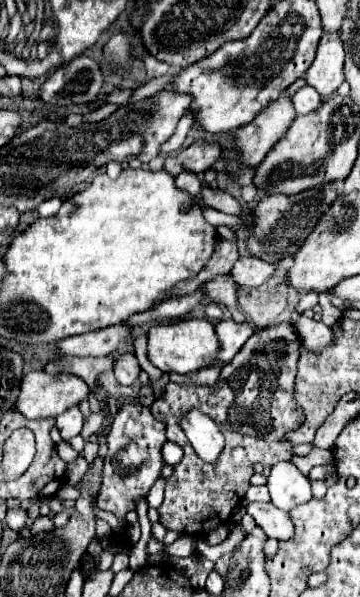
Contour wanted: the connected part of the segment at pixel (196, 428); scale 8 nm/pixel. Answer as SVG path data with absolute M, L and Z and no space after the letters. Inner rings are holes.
M189 410L181 420L181 428L201 460L215 462L219 458L225 440L217 424L207 414L199 410Z

